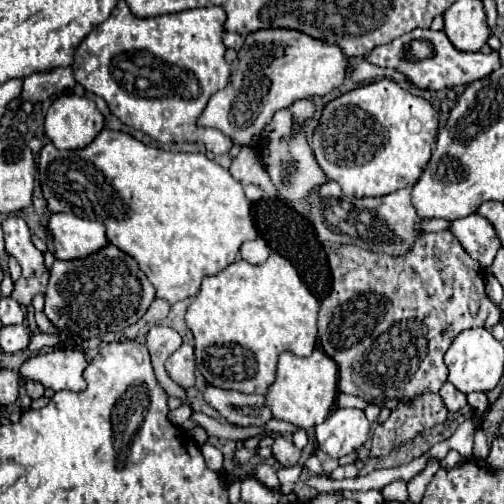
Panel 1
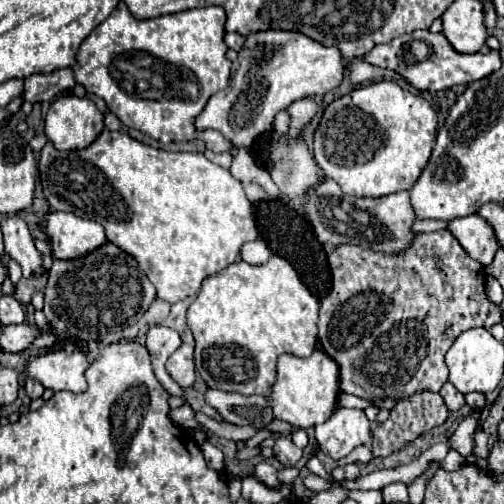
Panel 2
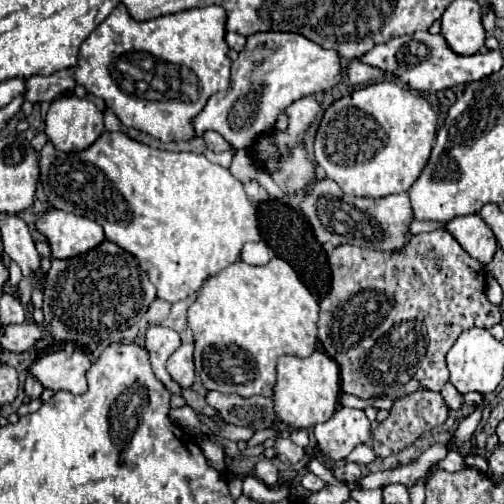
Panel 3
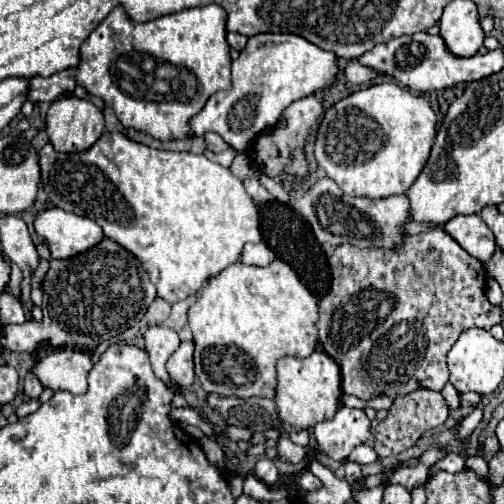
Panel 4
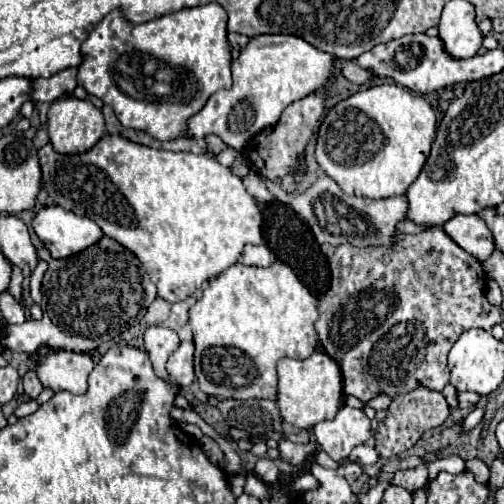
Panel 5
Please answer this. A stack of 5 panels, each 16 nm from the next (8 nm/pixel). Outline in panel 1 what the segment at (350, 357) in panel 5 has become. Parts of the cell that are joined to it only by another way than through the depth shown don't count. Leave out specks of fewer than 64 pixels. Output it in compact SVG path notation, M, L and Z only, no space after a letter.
M450 230L420 234L414 246L402 256L380 254L360 246L340 246L328 256L328 262L332 292L320 304L318 338L324 352L338 364L338 390L368 402L438 392L448 380L444 354L454 338L462 330L476 326L490 330L500 322L500 308L484 292L484 268L466 254Z

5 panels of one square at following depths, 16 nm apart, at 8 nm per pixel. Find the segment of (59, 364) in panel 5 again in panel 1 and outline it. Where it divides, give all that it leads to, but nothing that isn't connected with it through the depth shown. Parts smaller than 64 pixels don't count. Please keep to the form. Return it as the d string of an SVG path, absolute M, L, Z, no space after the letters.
M58 348L58 350L32 356L28 362L22 364L20 374L56 392L58 390L84 392L86 390L86 380L84 380L86 366L88 366L88 360L80 350Z

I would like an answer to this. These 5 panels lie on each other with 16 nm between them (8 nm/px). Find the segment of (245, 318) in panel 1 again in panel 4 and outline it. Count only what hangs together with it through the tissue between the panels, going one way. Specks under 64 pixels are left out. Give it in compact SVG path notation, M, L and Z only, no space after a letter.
M274 260L272 264L258 268L258 266L248 266L242 262L236 262L232 266L228 266L224 272L220 272L218 276L210 278L206 282L206 286L202 288L202 296L196 300L196 304L190 306L188 310L188 324L192 326L194 332L194 344L196 344L196 352L194 352L194 366L196 366L196 378L200 380L202 390L208 392L216 392L220 396L240 396L242 400L252 398L252 396L264 396L274 400L276 396L276 362L284 356L292 356L292 358L308 358L314 350L316 350L316 342L318 342L318 332L316 332L316 320L318 320L318 306L316 306L316 298L310 294L310 290L298 280L296 272L282 260Z

